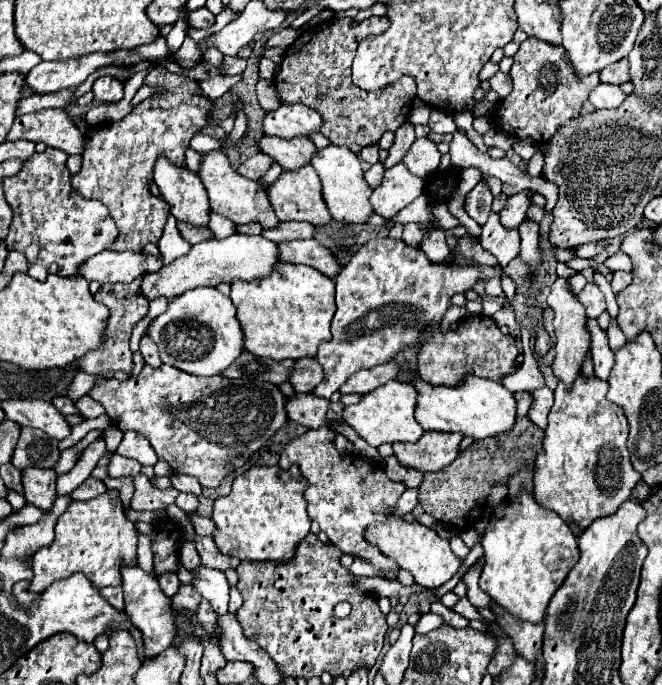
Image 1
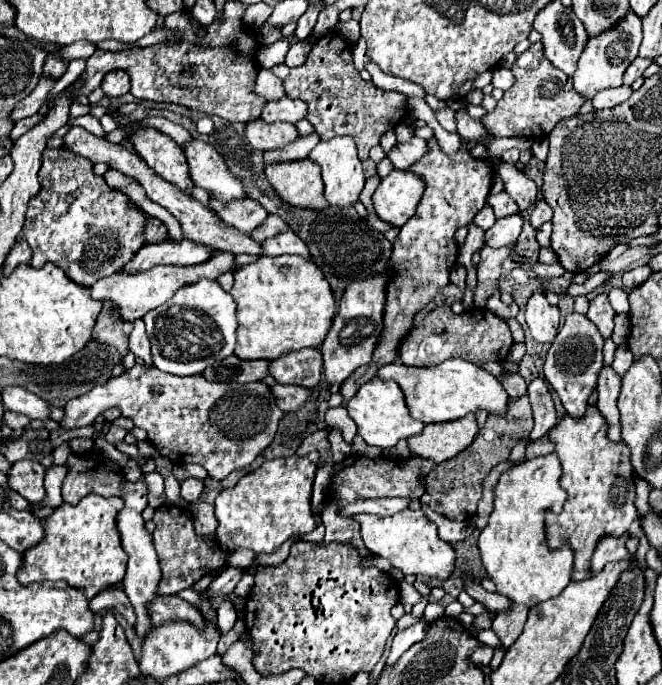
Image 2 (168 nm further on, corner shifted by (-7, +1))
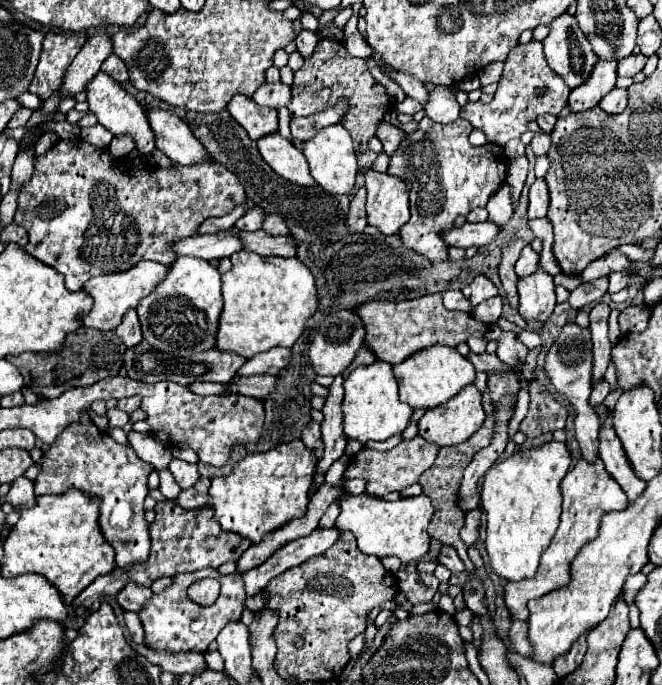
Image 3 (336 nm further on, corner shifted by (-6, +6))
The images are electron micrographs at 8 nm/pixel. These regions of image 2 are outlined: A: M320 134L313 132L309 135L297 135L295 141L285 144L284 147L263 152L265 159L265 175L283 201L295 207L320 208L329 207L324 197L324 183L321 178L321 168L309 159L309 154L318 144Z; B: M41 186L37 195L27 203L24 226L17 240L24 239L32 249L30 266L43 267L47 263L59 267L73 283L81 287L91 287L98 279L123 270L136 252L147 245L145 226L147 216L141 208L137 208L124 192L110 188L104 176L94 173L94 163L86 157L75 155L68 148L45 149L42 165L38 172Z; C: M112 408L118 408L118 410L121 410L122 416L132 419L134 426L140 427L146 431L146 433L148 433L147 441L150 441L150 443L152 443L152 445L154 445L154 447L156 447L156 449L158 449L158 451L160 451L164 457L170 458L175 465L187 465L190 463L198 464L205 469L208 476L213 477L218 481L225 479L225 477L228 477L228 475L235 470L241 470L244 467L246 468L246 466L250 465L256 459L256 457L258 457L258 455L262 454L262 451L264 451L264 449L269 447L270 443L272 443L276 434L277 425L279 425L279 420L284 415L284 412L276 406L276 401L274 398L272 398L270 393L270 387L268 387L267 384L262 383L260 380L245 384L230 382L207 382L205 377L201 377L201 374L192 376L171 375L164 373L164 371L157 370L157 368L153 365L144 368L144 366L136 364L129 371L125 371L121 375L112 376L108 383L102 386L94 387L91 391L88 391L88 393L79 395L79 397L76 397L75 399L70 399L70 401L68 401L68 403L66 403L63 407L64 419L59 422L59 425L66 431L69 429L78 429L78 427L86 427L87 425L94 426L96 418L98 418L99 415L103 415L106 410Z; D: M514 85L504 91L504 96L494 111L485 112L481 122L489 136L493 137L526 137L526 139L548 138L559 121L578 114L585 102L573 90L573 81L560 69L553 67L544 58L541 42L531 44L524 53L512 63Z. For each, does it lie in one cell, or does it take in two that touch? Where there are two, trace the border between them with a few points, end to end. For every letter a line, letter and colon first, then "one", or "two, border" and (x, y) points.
A: two, border (308, 158), (282, 160), (265, 164)
B: one
C: one
D: one

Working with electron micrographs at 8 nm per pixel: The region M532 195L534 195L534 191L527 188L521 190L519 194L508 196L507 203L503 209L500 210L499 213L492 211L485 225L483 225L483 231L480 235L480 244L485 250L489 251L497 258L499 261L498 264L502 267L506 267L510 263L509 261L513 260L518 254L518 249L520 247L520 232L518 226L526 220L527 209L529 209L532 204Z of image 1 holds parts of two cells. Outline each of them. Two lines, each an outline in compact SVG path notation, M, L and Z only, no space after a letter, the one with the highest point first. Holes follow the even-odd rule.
M527 188L521 190L519 194L508 196L507 203L498 213L506 228L518 228L526 220L527 209L532 204L532 195L534 191Z
M492 211L485 225L483 225L482 230L480 235L481 246L497 258L500 266L506 267L510 263L509 261L513 260L518 254L520 247L520 232L518 228L506 228L506 226L502 224L498 212Z

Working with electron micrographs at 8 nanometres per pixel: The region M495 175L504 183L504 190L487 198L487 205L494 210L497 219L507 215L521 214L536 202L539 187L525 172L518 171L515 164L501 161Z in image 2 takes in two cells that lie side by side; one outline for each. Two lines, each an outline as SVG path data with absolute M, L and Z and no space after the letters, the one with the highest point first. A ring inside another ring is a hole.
M501 161L495 175L500 177L502 183L504 183L503 191L506 191L512 200L517 202L521 212L530 209L536 202L539 187L529 175L518 171L515 164Z
M500 191L495 195L489 194L487 205L494 210L494 215L496 215L497 219L504 218L507 215L521 214L517 202L514 202L506 191Z

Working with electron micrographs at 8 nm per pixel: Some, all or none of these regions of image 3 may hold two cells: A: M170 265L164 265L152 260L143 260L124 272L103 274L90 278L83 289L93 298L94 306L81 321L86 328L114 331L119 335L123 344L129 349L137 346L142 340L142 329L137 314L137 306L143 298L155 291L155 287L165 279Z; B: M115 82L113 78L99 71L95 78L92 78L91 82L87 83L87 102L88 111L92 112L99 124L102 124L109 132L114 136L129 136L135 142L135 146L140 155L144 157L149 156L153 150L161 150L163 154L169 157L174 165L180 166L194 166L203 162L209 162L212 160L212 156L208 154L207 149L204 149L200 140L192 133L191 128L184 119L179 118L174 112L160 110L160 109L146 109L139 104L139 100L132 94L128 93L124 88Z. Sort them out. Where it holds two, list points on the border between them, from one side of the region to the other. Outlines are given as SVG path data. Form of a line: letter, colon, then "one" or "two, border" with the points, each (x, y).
A: two, border (135, 309), (130, 308), (122, 316), (122, 320), (114, 328), (114, 331)
B: two, border (147, 109), (147, 120), (154, 135), (156, 147)

